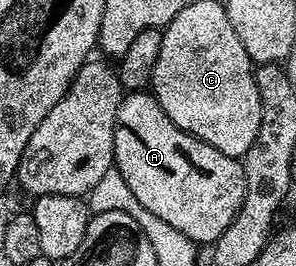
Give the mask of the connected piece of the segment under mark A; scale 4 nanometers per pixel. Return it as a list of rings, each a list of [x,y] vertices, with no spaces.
[[[131,91],[124,96],[115,116],[115,164],[121,179],[129,183],[129,191],[145,207],[153,211],[157,219],[165,219],[169,227],[181,231],[181,235],[196,243],[214,243],[233,223],[241,203],[245,199],[245,171],[240,158],[230,157],[217,147],[198,141],[193,135],[181,131],[157,103],[157,99],[147,91]]]

